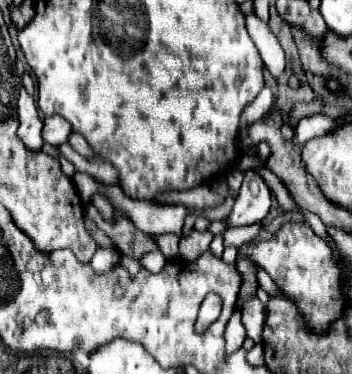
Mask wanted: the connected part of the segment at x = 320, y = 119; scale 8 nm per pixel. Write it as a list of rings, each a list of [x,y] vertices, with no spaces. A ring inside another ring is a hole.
[[[314,114],[304,117],[298,122],[294,136],[297,137],[299,143],[305,144],[308,140],[333,130],[335,124],[335,120],[326,115]]]

